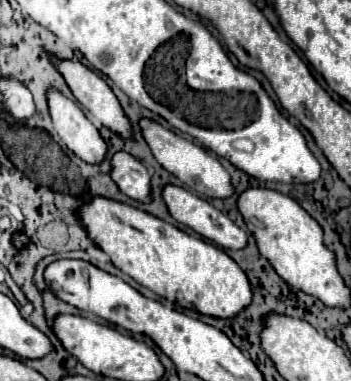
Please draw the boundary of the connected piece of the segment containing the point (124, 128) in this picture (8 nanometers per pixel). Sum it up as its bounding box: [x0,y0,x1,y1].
[53,58,133,140]

